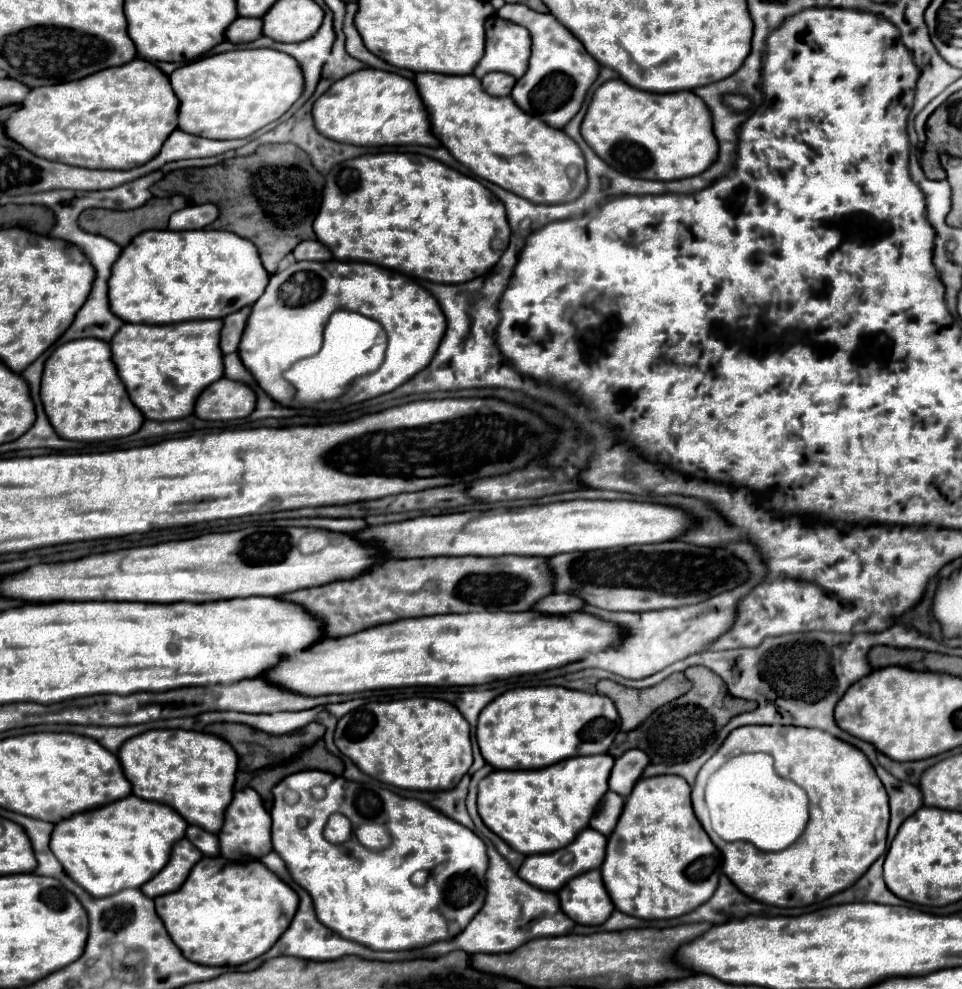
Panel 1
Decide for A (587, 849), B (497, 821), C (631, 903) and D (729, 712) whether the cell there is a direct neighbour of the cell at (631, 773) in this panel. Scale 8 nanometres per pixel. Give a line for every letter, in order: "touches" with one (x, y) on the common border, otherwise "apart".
A: apart
B: touches (610, 773)
C: touches (633, 787)
D: touches (642, 750)

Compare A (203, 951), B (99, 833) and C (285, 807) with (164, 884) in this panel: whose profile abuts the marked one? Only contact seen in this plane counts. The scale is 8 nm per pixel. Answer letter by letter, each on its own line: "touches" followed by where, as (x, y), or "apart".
A: touches (181, 884)
B: touches (165, 864)
C: apart

